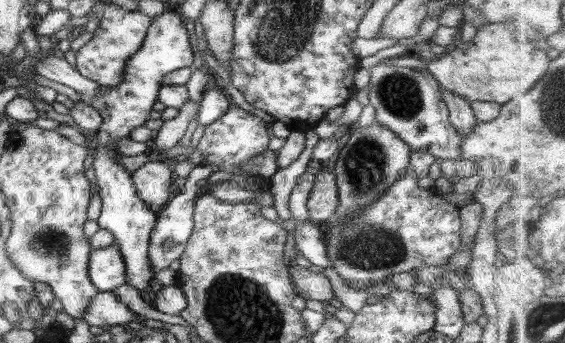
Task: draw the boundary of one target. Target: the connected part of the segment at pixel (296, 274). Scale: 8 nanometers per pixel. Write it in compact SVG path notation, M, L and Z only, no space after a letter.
M289 266L291 279L295 283L295 293L299 297L307 299L317 299L317 301L328 301L336 303L333 285L319 271L302 266Z

